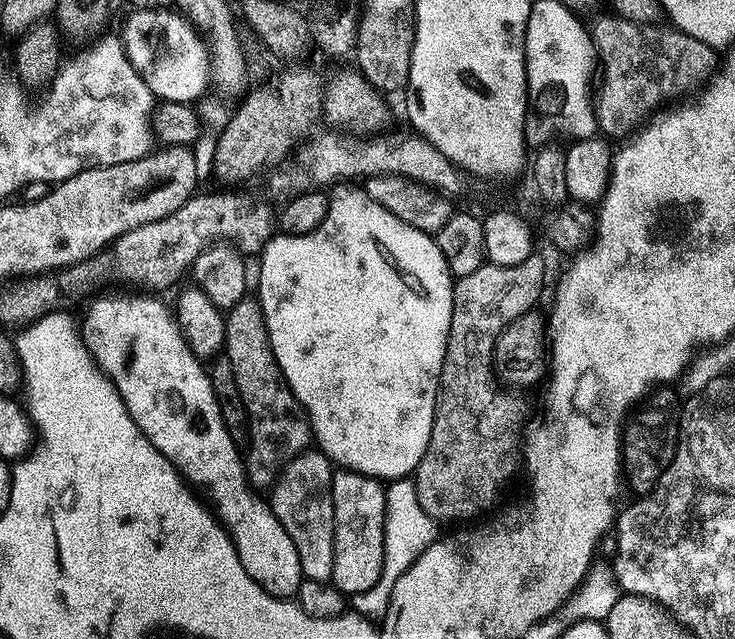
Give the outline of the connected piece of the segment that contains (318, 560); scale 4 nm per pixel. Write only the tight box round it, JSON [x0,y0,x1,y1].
[270,450,334,581]

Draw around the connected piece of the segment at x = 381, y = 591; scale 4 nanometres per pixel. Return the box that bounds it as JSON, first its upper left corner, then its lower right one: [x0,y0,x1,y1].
[350,478,438,620]

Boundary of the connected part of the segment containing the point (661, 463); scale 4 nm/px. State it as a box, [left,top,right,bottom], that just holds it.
[622,388,680,497]

